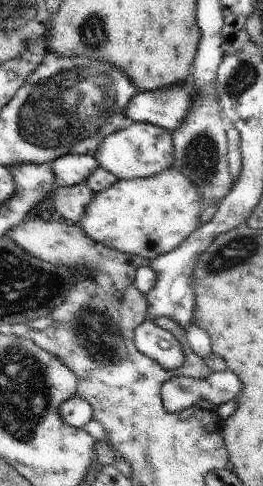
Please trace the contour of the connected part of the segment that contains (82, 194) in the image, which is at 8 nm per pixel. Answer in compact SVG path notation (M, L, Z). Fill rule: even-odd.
M84 183L72 187L58 187L49 196L58 214L73 224L79 223L86 215L86 207L94 199L96 193L90 191Z

